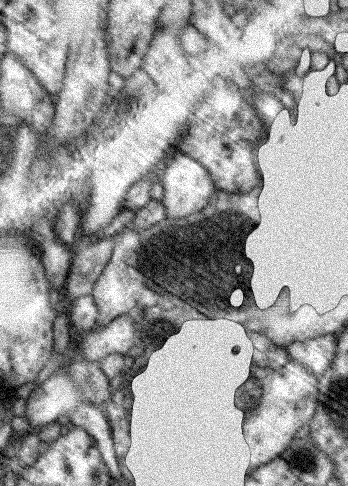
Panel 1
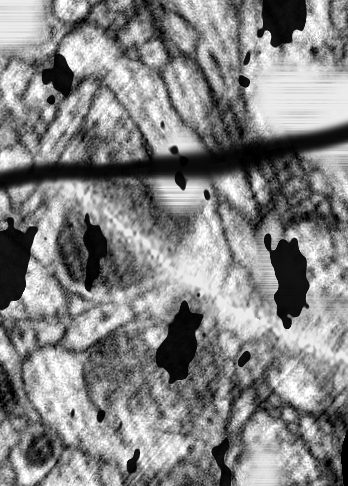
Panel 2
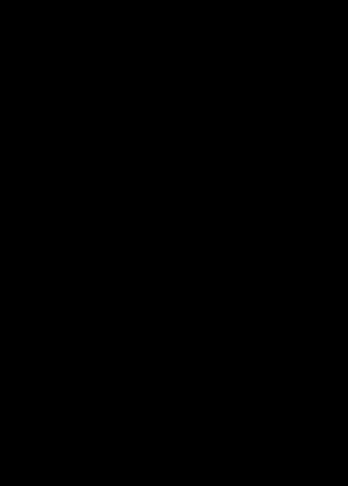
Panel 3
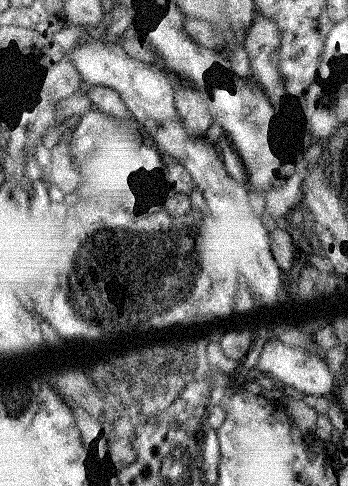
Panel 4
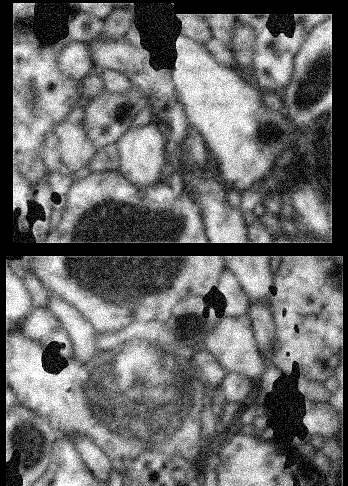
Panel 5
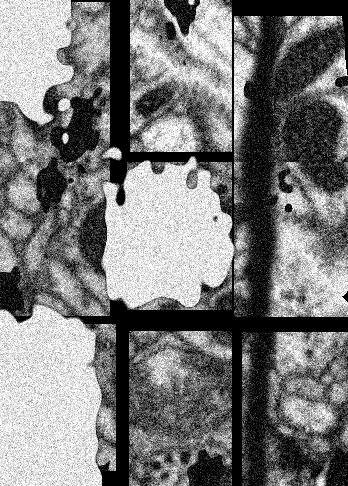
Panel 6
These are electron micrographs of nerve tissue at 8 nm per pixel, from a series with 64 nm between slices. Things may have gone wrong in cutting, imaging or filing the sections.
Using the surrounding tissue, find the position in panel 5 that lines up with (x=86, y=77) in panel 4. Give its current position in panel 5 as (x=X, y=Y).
(x=94, y=65)

